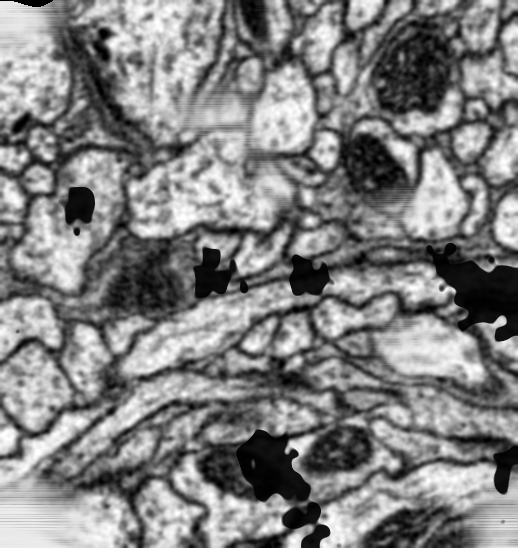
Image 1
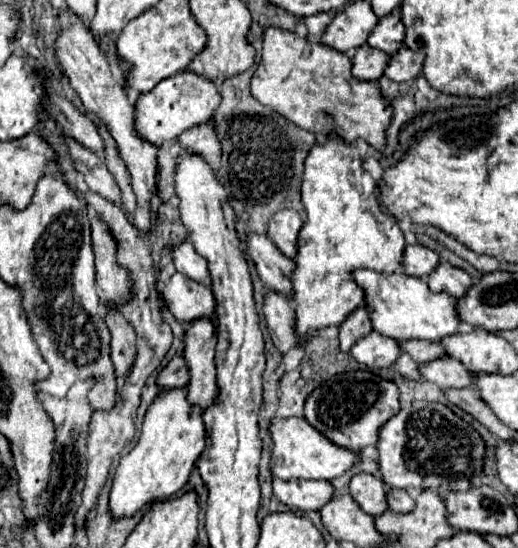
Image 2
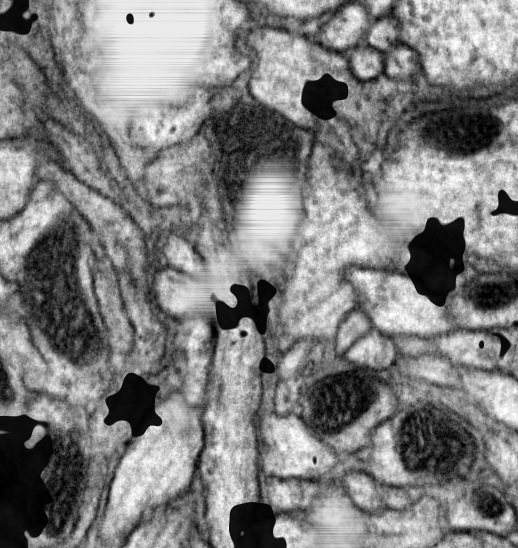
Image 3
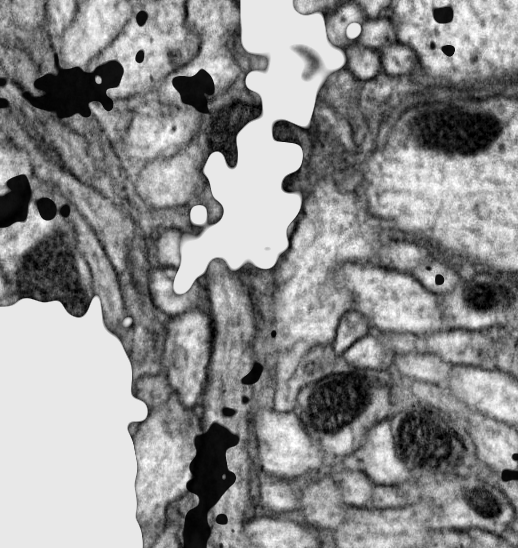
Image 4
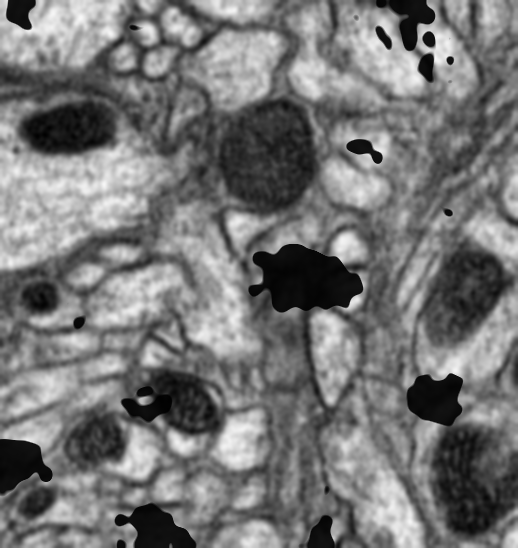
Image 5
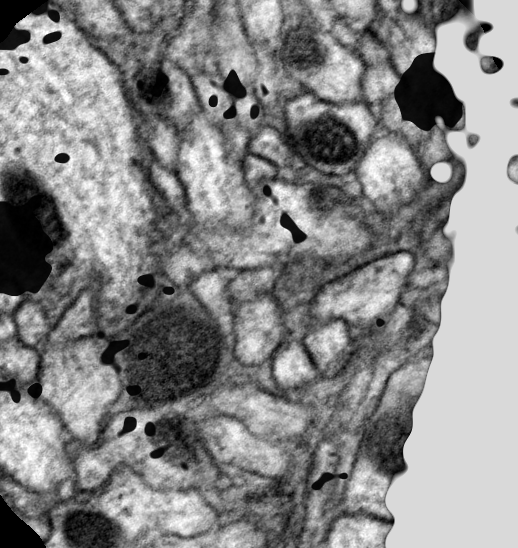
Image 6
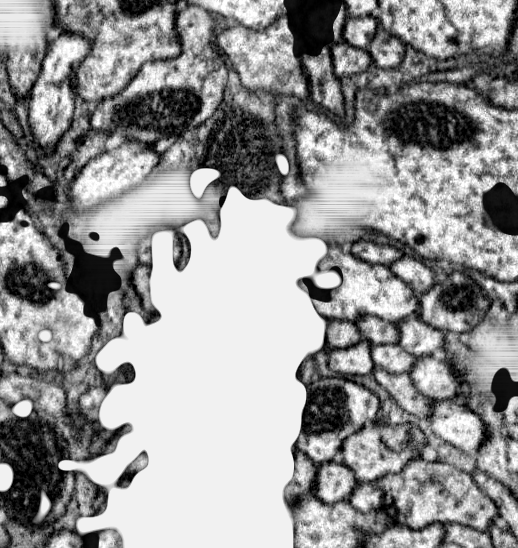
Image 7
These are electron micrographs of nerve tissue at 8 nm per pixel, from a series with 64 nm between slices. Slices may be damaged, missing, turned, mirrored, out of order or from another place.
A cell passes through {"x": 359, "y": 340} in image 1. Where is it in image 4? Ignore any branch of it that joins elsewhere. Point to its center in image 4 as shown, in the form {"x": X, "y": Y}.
{"x": 153, "y": 391}

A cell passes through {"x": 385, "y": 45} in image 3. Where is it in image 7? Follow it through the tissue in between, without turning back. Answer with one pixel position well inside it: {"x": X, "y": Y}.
{"x": 360, "y": 31}

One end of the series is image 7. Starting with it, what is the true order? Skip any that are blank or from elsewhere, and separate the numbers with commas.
7, 6, 5, 4, 3, 2, 1

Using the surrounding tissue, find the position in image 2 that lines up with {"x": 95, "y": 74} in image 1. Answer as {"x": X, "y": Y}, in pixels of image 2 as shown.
{"x": 472, "y": 127}

